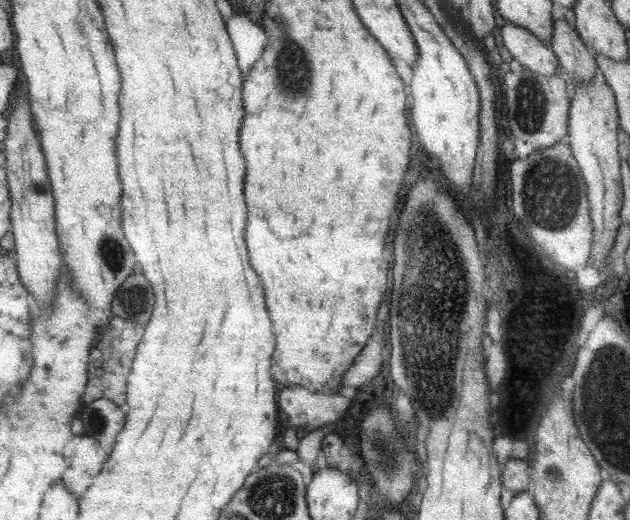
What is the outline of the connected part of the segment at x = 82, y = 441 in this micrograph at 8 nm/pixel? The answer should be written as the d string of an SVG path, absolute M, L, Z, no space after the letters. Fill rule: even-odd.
M87 433L77 435L66 449L68 465L67 473L64 475L66 486L79 498L83 498L95 483L97 476L103 473L106 461L110 460L109 456L103 444L93 436Z

